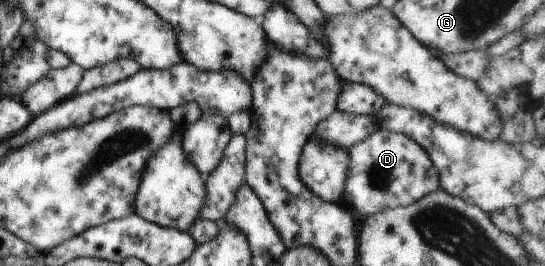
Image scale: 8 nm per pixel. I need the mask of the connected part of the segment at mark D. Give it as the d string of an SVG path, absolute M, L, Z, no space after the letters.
M380 129L347 150L349 168L342 203L364 217L384 209L410 205L441 187L428 152L405 133Z

